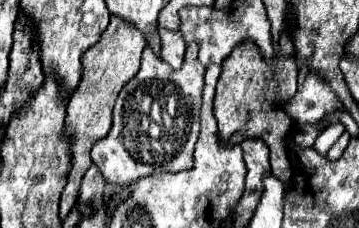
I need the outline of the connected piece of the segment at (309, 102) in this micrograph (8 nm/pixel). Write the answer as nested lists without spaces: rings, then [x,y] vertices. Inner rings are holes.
[[[311,72],[301,82],[295,98],[285,104],[285,110],[297,124],[311,124],[333,110],[343,110],[343,106],[339,104],[339,98],[329,90],[329,86]]]

